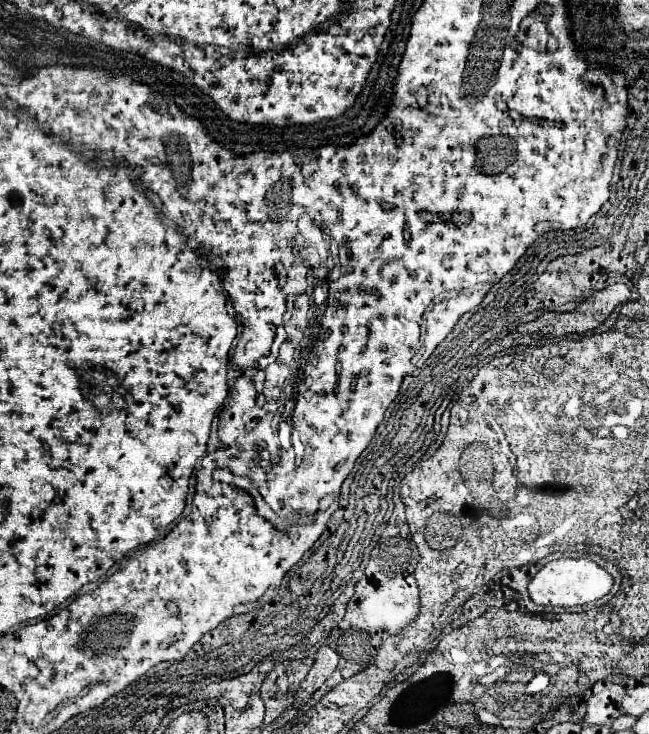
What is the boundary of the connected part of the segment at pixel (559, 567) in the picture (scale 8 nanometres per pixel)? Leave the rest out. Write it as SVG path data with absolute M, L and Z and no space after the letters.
M560 558L560 560L548 562L528 584L528 592L534 604L540 604L540 606L552 604L558 608L584 606L588 602L594 602L606 596L610 588L612 588L612 576L588 558Z

